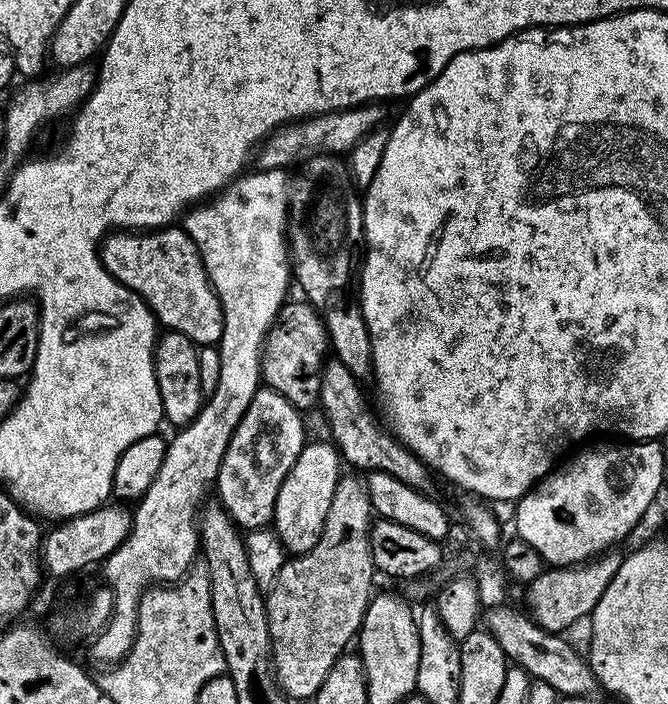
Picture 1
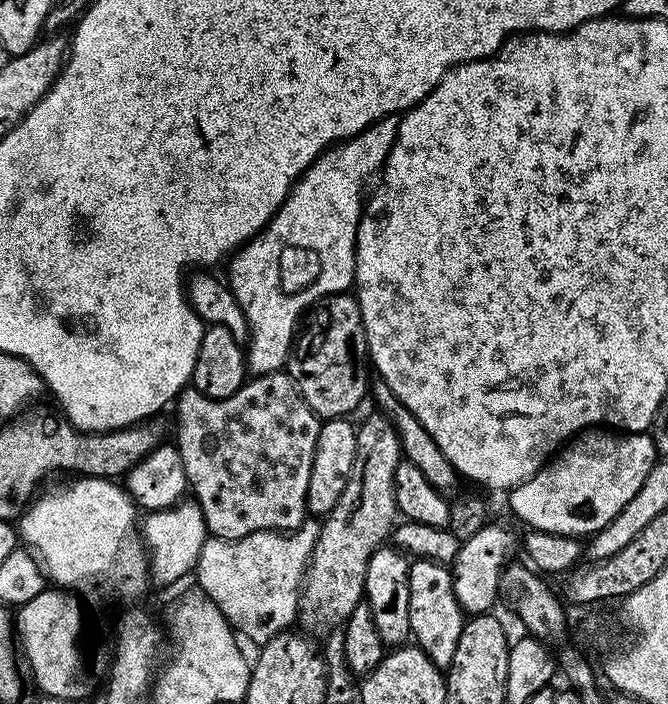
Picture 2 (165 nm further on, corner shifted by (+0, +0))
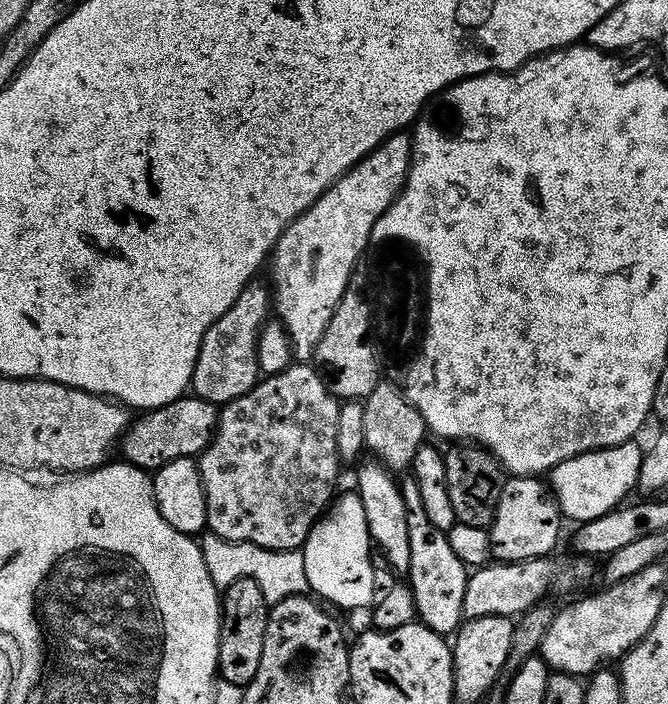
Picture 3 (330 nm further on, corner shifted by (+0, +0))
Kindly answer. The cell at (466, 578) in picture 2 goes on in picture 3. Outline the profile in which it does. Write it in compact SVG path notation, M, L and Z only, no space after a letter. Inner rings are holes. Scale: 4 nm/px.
M509 475L501 487L501 498L497 503L496 514L490 525L490 552L497 561L534 560L537 556L547 556L552 547L560 540L560 520L562 513L556 505L556 497L547 483L543 484L540 476Z

